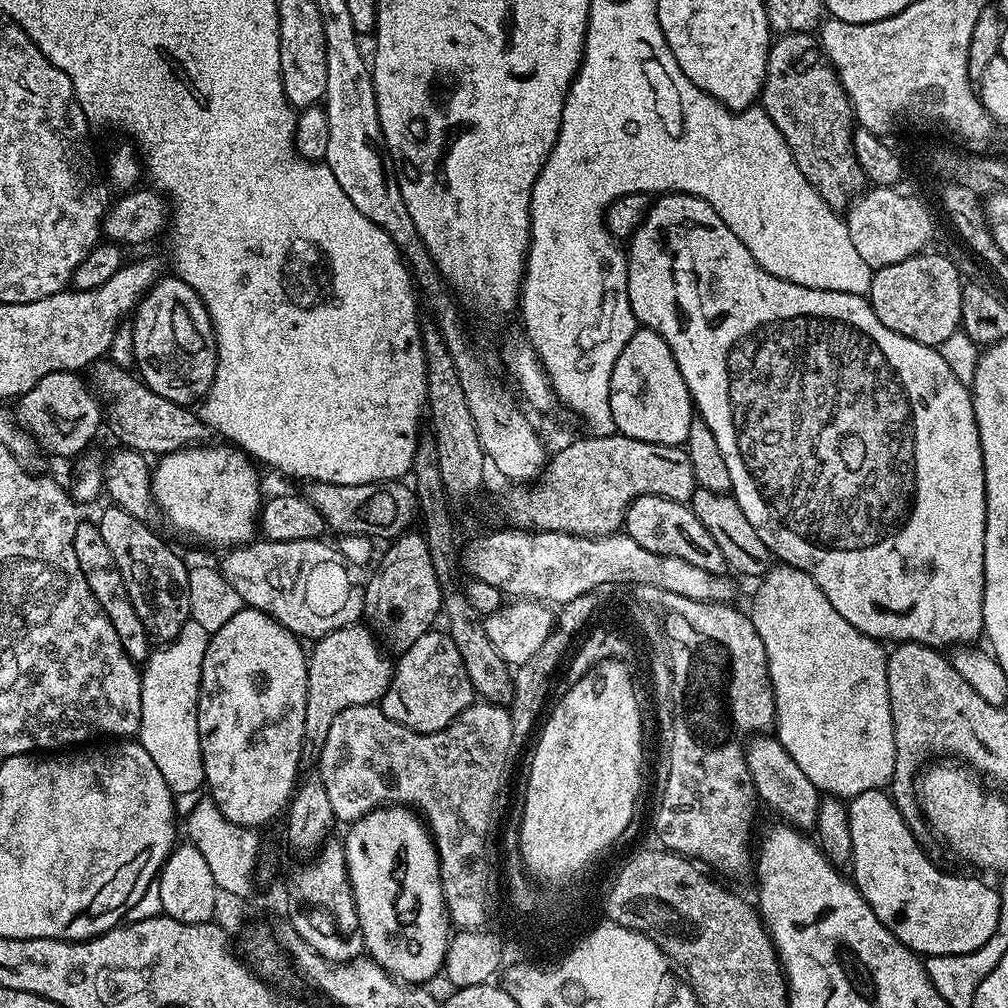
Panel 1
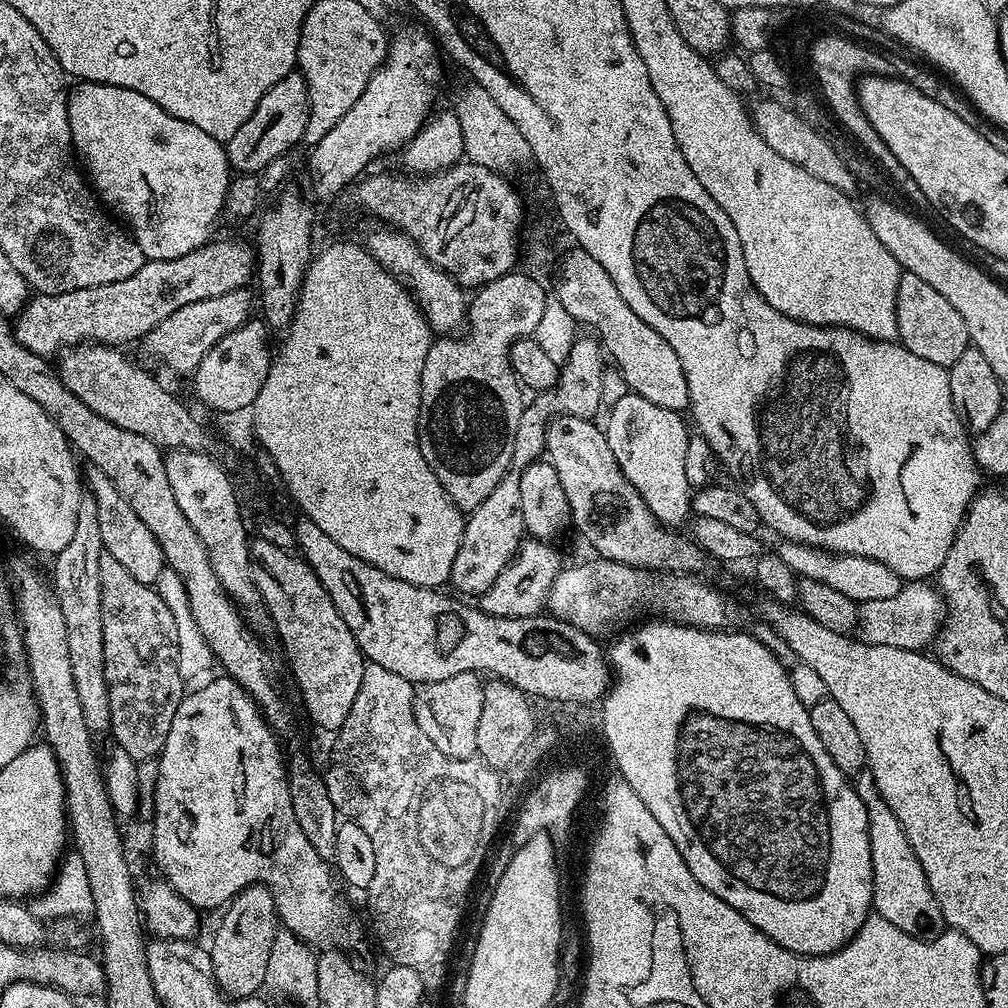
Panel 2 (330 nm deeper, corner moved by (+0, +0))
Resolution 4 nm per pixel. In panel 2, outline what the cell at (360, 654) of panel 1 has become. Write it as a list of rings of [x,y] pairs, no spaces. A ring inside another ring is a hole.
[[[579,337],[559,369],[555,387],[539,391],[529,399],[519,419],[517,433],[514,434],[512,469],[499,480],[490,492],[490,497],[469,513],[465,521],[463,537],[460,539],[458,554],[455,555],[449,576],[451,587],[479,596],[493,584],[502,569],[516,556],[526,536],[522,498],[519,493],[520,470],[545,455],[548,425],[556,416],[580,417],[583,420],[596,418],[604,398],[604,360],[606,361],[606,354],[603,345],[596,338],[594,340]]]

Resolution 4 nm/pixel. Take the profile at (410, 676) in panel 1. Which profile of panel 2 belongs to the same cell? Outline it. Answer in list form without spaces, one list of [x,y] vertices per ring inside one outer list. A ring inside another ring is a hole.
[[[459,672],[454,678],[430,682],[417,687],[412,697],[414,718],[422,726],[422,734],[450,758],[470,760],[477,755],[478,717],[482,715],[484,684],[474,672]]]

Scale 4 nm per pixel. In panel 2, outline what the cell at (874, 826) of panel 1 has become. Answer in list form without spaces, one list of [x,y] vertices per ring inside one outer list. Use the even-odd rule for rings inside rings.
[[[868,786],[868,789],[863,789],[862,795],[864,797],[864,805],[868,807],[868,833],[870,834],[870,858],[872,859],[872,906],[875,915],[886,918],[886,922],[894,922],[894,926],[898,926],[898,930],[902,930],[906,934],[917,936],[920,940],[932,940],[935,936],[938,936],[941,932],[945,931],[946,925],[942,910],[938,906],[938,902],[934,898],[934,894],[926,882],[926,874],[922,870],[922,862],[918,862],[918,858],[910,846],[910,842],[902,830],[902,822],[898,822],[898,818],[894,814],[894,810],[890,810],[890,806],[886,806],[886,802],[882,799],[882,797],[880,797],[880,794],[876,791],[875,787]]]

